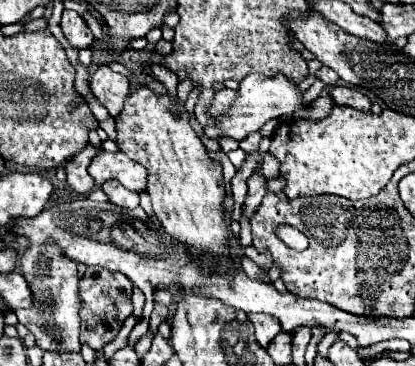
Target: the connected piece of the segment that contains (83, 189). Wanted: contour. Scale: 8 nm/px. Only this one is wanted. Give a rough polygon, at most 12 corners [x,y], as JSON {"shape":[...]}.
{"shape":[[87,144],[63,164],[67,184],[77,194],[95,186],[87,168],[101,148]]}

